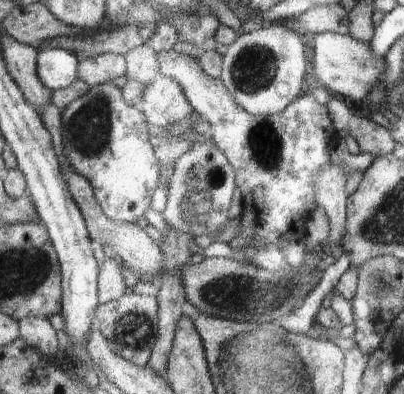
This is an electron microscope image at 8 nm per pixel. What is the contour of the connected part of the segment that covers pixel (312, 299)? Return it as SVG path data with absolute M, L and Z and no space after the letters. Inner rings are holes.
M320 279L314 288L309 290L302 306L299 306L294 314L289 315L280 323L282 332L288 330L289 333L306 334L310 330L315 324L318 311L323 306L322 300L324 300L326 292L322 292L322 290L326 290L326 288L322 288L322 280Z

